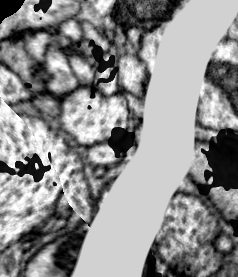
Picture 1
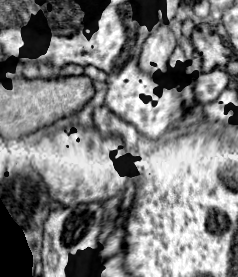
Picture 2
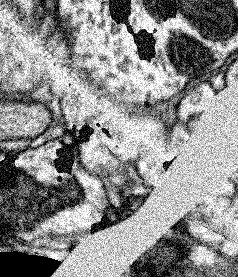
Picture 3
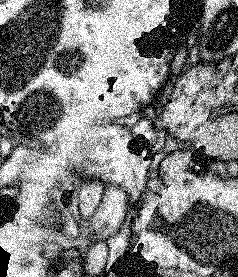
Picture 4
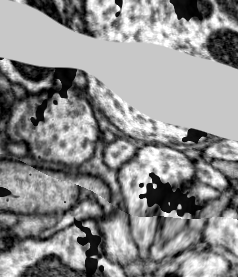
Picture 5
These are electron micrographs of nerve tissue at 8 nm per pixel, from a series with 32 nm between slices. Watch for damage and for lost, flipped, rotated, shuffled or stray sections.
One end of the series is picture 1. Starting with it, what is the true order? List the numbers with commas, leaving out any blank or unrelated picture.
1, 5, 3, 4, 2

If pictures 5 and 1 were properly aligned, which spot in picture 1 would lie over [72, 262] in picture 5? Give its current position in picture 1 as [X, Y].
[224, 100]

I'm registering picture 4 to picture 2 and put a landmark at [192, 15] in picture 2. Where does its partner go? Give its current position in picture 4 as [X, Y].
[66, 247]

